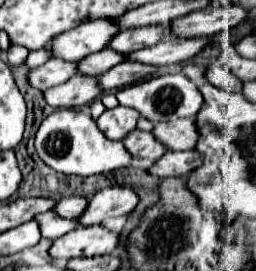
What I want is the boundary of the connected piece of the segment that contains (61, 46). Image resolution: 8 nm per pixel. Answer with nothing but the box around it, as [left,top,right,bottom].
[44,19,120,61]

